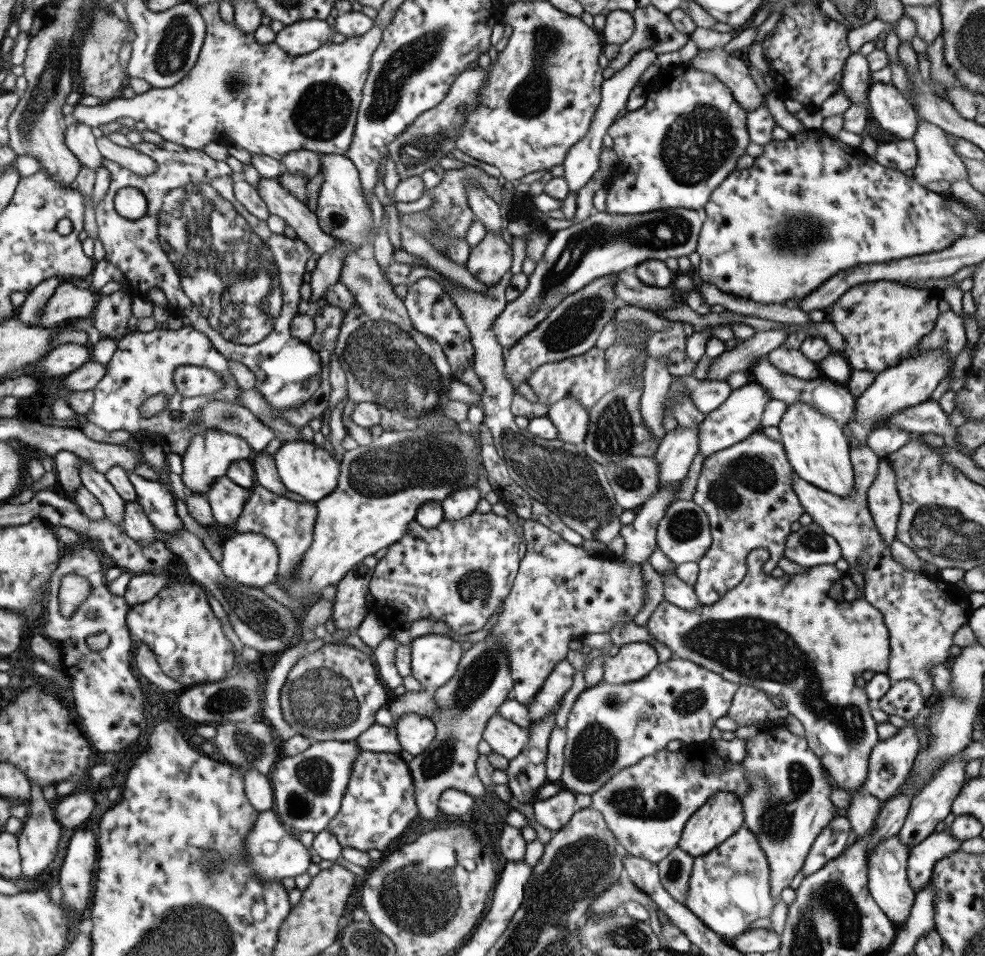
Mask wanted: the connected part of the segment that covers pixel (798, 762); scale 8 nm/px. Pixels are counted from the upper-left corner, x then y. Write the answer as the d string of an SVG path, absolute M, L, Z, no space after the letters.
M765 723L751 738L744 740L745 755L741 759L743 776L749 776L749 789L741 795L740 803L743 811L743 826L751 830L757 840L758 848L763 850L769 866L769 892L775 901L780 900L779 894L789 886L791 878L799 872L809 848L816 837L833 818L835 806L829 801L833 786L823 775L824 768L813 751L807 746L803 736L795 735L785 725Z

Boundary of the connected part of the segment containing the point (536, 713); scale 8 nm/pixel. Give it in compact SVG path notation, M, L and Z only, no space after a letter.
M565 659L558 662L551 673L547 675L541 689L536 693L530 704L526 705L527 716L531 720L531 725L539 720L543 720L558 706L563 695L571 686L574 670Z

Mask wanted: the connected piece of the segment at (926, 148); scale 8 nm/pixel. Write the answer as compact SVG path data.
M926 121L921 122L910 140L916 151L912 176L921 186L938 180L949 184L961 179L967 180L966 168L947 143L941 128Z

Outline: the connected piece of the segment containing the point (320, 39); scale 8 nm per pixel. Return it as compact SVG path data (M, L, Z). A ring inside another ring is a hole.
M297 20L284 25L275 33L273 42L289 56L301 56L313 52L323 43L330 41L334 31L324 20Z

